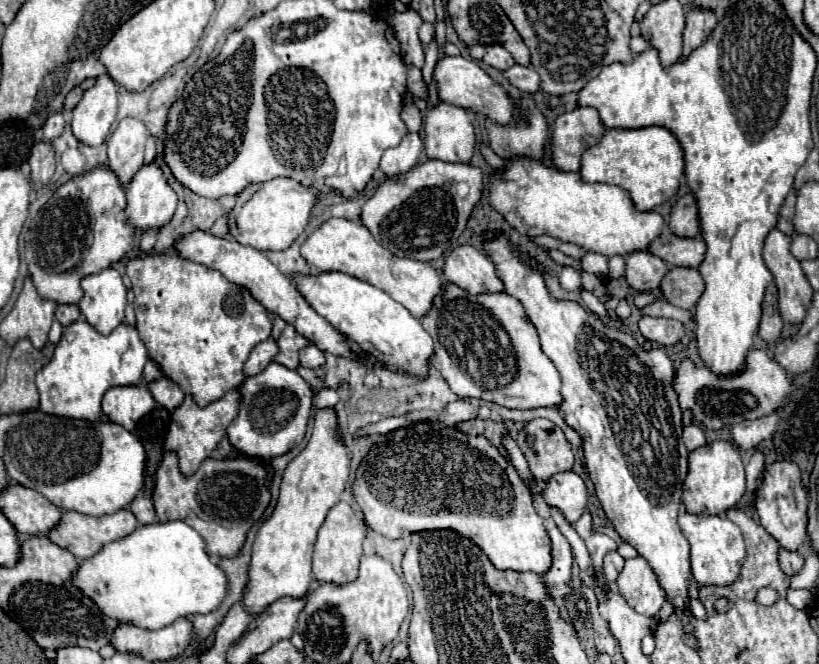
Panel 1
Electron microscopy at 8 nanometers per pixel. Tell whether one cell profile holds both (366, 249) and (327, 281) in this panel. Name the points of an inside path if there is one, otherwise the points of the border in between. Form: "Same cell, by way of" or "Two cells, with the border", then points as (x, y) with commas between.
Two cells, with the border (313, 272), (339, 271), (359, 278), (359, 280), (364, 280), (389, 294), (393, 300), (405, 306), (412, 315)

